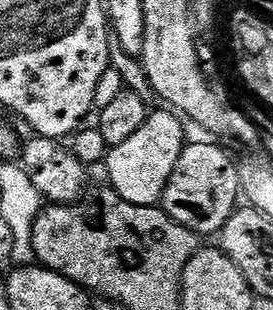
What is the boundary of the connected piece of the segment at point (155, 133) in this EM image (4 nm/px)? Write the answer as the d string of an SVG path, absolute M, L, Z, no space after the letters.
M159 112L151 117L148 115L142 128L125 139L123 145L112 147L107 152L108 156L106 153L105 172L106 175L107 172L111 175L111 184L115 187L114 195L127 204L138 208L154 208L160 203L163 192L168 191L167 183L181 151L181 144L167 133L178 130L180 117L167 112Z

